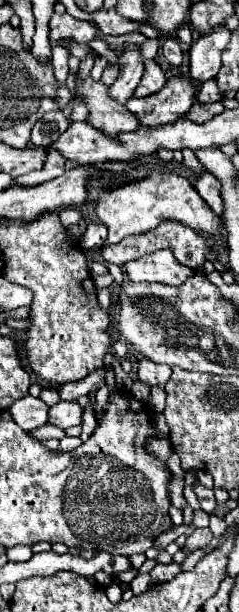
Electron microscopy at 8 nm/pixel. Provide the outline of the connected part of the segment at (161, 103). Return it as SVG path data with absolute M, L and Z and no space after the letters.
M173 76L167 84L147 98L127 100L127 108L143 122L143 126L163 126L181 118L195 102L197 86L185 76Z

